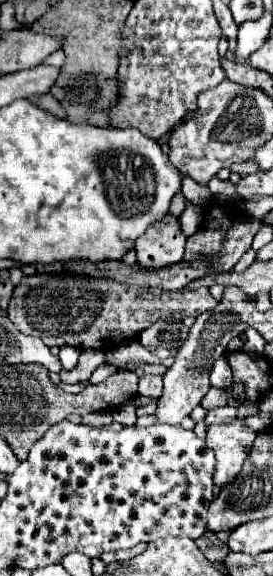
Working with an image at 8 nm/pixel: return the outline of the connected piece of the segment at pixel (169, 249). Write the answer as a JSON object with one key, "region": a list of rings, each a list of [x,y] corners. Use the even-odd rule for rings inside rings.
{"region":[[[168,214],[136,240],[138,264],[146,270],[160,270],[182,262],[186,236],[180,232],[178,220]]]}

